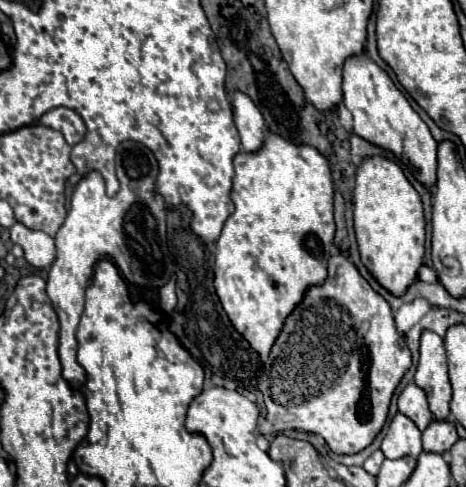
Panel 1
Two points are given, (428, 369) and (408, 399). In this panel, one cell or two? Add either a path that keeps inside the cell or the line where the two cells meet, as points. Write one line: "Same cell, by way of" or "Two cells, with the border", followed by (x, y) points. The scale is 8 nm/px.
Two cells, with the border (414, 382), (417, 386), (421, 387), (421, 390), (425, 391), (428, 400), (428, 405), (431, 414), (433, 414), (434, 419)

